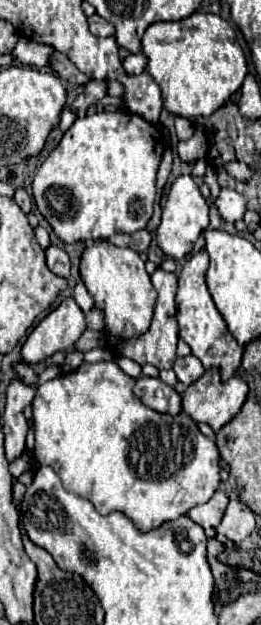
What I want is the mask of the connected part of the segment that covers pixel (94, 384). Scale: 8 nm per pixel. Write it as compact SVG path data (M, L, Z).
M114 361L82 363L80 369L58 375L36 389L32 401L36 447L40 465L52 467L66 491L88 499L98 513L126 513L142 531L150 531L166 521L186 515L192 507L206 503L220 485L220 455L216 443L202 435L186 413L162 415L142 405L132 393L134 379L118 369Z

